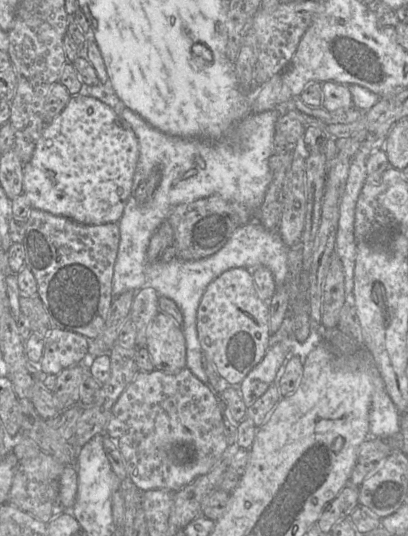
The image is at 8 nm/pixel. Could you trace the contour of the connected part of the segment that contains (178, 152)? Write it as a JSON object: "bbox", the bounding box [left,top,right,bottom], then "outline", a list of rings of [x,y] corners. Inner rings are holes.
{"bbox":[113,107,290,384],"outline":[[[127,107],[122,111],[121,117],[129,124],[137,138],[139,159],[132,194],[118,222],[120,243],[114,267],[113,298],[127,291],[151,287],[159,296],[173,300],[183,316],[181,327],[186,343],[186,367],[200,381],[209,384],[203,369],[203,351],[196,329],[197,308],[205,289],[220,274],[233,268],[253,270],[265,267],[272,273],[277,286],[284,284],[288,277],[290,248],[284,244],[277,230],[270,231],[256,219],[252,219],[236,229],[222,248],[202,259],[174,258],[166,263],[150,263],[147,260],[147,249],[151,237],[161,224],[167,221],[172,209],[179,204],[219,195],[247,208],[260,208],[273,177],[269,158],[273,154],[276,122],[280,114],[276,109],[249,114],[219,139],[184,138],[163,133]],[[156,168],[161,171],[161,181],[152,198],[145,204],[138,204],[134,197],[135,191]]]}

